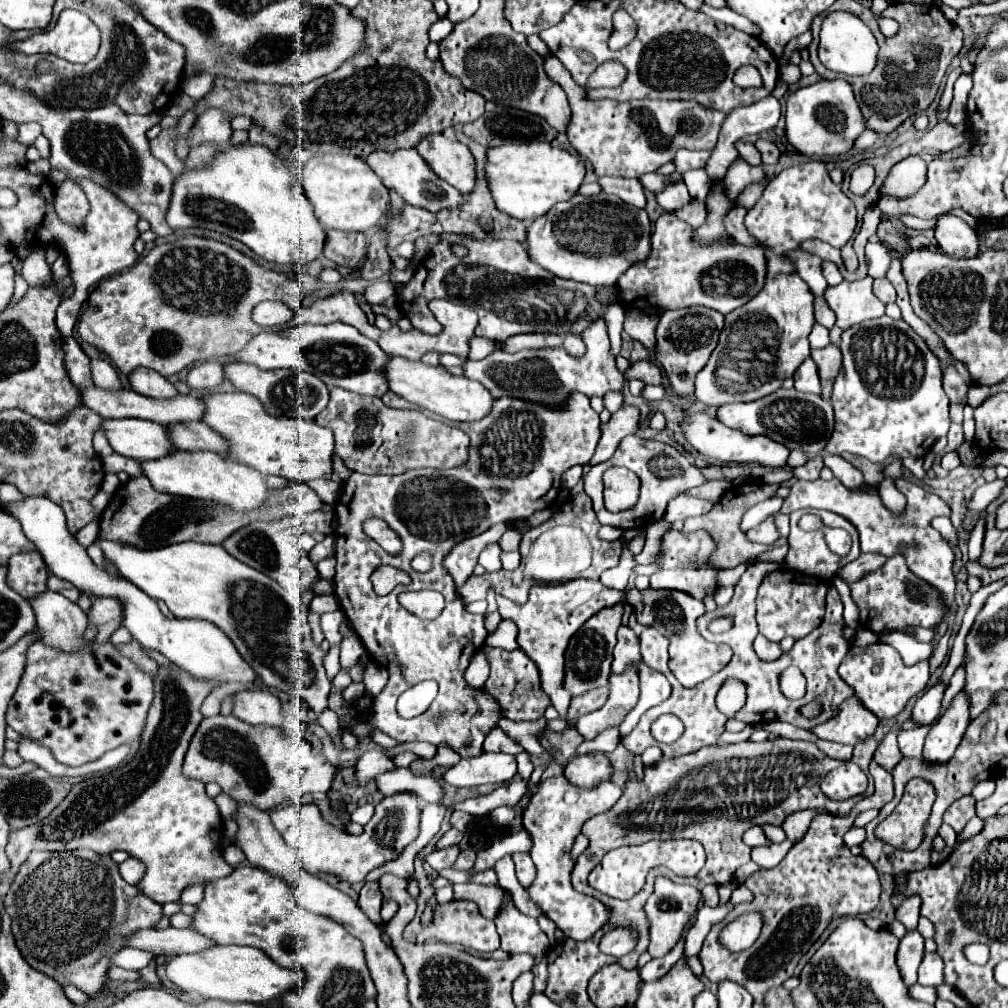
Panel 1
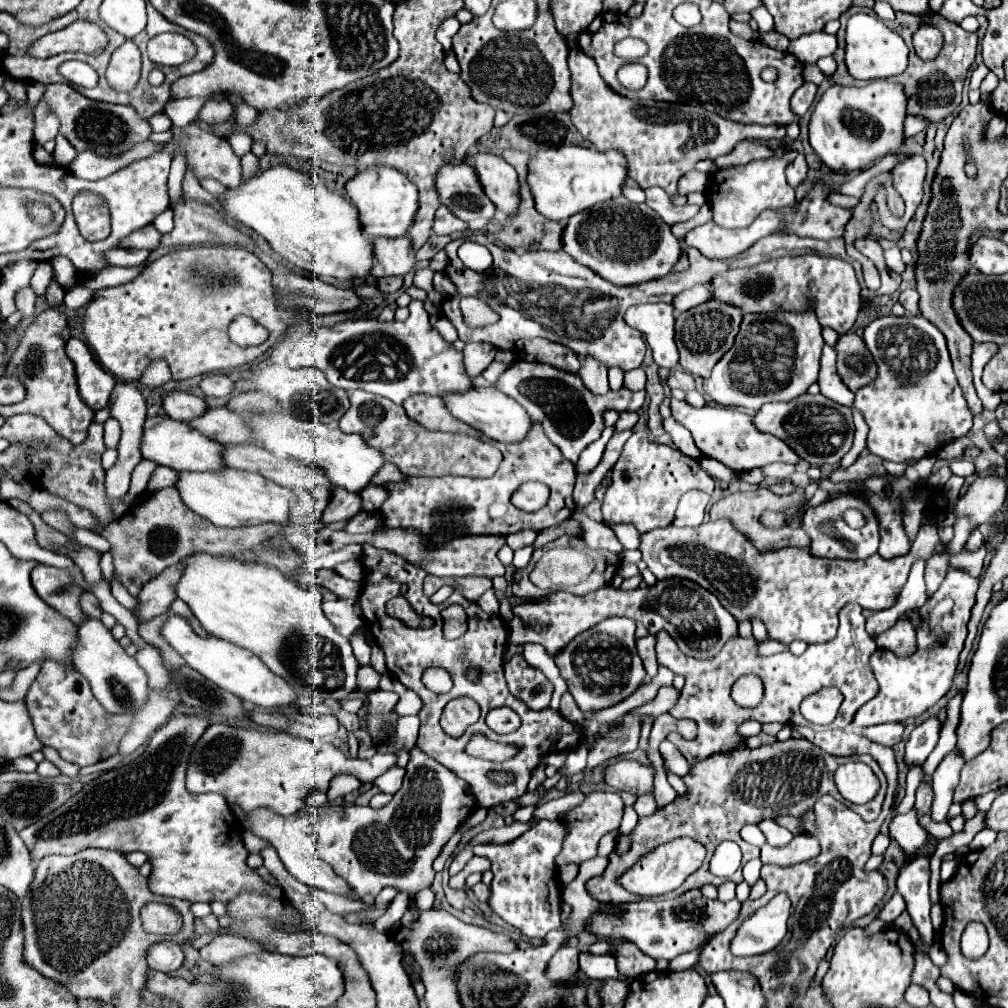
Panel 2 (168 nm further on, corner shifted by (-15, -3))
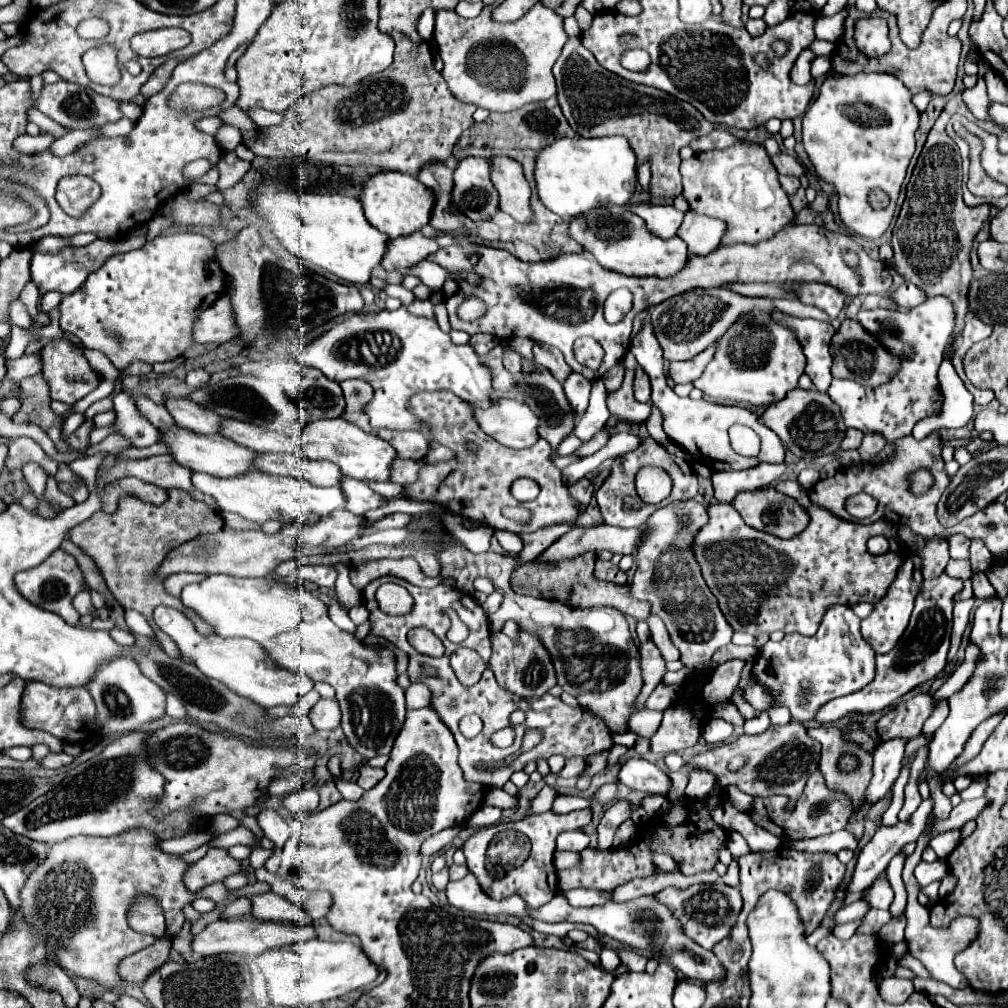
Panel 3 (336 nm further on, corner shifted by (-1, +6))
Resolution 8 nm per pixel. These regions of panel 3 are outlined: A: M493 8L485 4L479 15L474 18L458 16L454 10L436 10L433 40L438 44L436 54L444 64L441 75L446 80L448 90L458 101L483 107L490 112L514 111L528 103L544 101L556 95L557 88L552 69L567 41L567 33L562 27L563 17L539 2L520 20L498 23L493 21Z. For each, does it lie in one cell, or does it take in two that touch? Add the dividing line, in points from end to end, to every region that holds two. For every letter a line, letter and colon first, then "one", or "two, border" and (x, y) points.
A: one

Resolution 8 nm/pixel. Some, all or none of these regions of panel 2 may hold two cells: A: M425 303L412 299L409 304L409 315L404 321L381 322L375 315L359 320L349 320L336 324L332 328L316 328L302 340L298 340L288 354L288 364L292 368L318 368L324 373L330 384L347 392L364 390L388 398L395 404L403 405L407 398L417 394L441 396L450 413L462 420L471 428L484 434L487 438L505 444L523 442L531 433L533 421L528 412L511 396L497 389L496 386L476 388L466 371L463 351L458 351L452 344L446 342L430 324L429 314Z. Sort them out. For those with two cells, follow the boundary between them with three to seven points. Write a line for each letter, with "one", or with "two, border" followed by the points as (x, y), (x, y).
A: two, border (473, 387), (462, 392), (445, 393), (442, 396)

